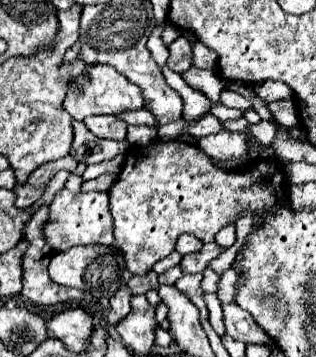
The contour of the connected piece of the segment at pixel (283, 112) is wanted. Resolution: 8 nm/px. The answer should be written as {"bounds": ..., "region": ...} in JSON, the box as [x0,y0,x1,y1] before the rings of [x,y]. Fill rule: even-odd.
{"bounds":[263,99,299,127],"region":[[[285,99],[285,101],[273,101],[273,103],[263,101],[263,103],[267,105],[267,109],[271,111],[273,119],[275,119],[279,125],[283,125],[283,127],[293,127],[293,125],[299,123],[299,111],[297,111],[295,101]]]}

